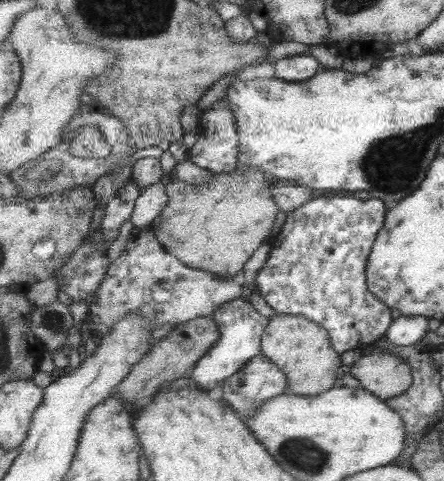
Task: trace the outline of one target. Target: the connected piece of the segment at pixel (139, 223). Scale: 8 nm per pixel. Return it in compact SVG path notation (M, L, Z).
M168 181L141 189L139 199L135 201L135 209L131 215L131 224L134 228L144 228L152 223L165 211L169 203Z

